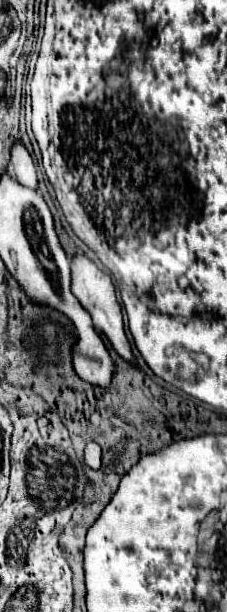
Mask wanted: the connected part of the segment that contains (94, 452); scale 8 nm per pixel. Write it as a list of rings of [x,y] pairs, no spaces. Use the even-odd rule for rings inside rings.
[[[90,441],[86,445],[86,451],[84,451],[84,459],[88,463],[88,467],[92,469],[100,469],[100,463],[102,463],[102,449],[96,441]]]

